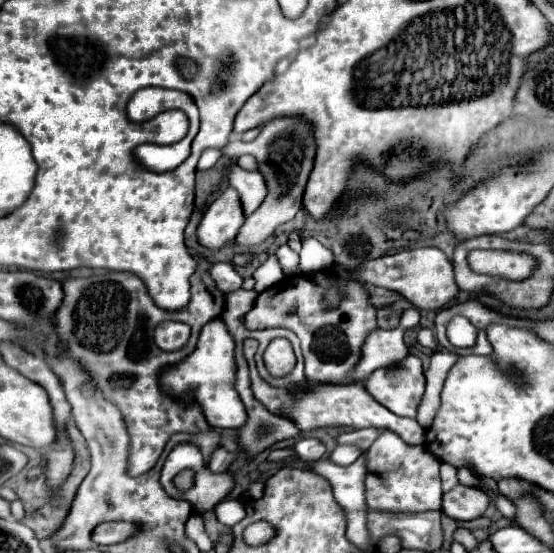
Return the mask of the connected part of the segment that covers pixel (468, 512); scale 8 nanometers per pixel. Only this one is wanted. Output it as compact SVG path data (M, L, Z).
M457 485L455 489L443 493L443 513L457 521L471 521L485 513L489 505L489 495L481 487Z

